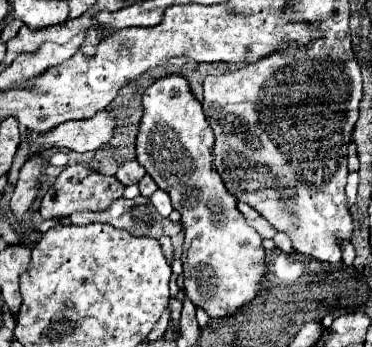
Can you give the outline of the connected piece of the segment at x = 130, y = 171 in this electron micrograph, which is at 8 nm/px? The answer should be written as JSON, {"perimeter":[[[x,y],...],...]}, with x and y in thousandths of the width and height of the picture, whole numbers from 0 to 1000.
{"perimeter":[[[368,461],[336,467],[336,473],[320,478],[320,490],[315,490],[309,507],[315,507],[315,519],[320,519],[325,530],[336,530],[336,536],[347,536],[347,530],[374,530],[374,519],[390,507],[390,484],[384,484]]]}

